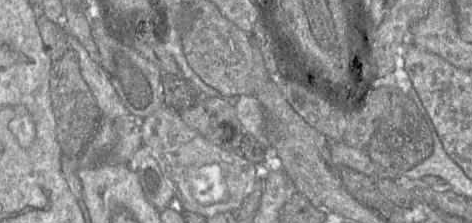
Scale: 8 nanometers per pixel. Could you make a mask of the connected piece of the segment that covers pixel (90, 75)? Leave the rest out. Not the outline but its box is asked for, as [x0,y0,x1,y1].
[68,33,129,120]

